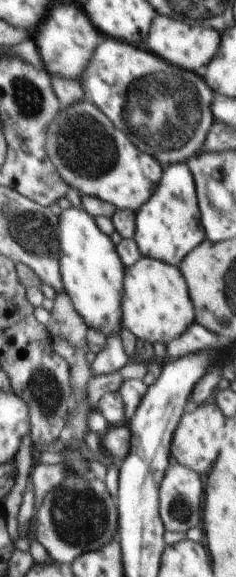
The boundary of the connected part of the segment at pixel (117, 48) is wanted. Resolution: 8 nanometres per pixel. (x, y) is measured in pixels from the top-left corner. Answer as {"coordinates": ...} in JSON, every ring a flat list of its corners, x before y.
{"coordinates":[[102,37,79,82,84,98,97,106,97,109,101,110,140,152,153,156,162,169,197,156,214,123,210,103,215,93,205,85,202,78,193,72,185,72,168,64,141,45,129,45,119,39]]}

